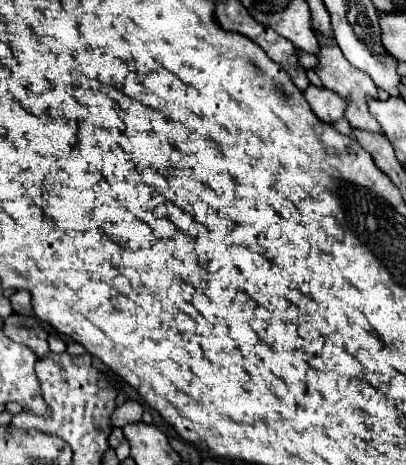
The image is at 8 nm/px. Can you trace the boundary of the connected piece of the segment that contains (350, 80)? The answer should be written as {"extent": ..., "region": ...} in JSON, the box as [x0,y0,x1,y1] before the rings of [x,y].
{"extent":[312,27,382,131],"region":[[[312,27],[318,43],[320,43],[320,51],[318,51],[318,67],[316,67],[316,75],[320,77],[322,85],[336,91],[344,101],[346,101],[346,119],[350,121],[352,127],[358,127],[358,129],[364,129],[364,131],[382,131],[378,121],[368,113],[368,103],[366,103],[366,95],[372,95],[376,97],[378,91],[376,91],[376,85],[370,81],[370,77],[360,71],[360,69],[352,69],[352,65],[348,65],[348,61],[344,61],[344,55],[340,53],[340,49],[336,49],[336,43],[324,35],[320,35],[314,27]]]}

